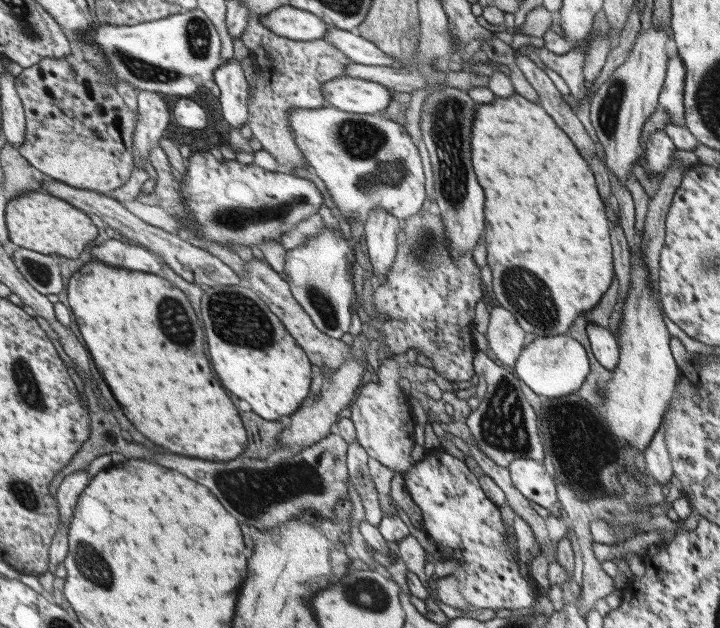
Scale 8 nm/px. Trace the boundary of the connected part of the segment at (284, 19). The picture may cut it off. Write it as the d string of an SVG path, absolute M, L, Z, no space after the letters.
M289 5L275 8L267 15L257 16L270 32L291 40L310 41L321 39L328 24L315 13Z

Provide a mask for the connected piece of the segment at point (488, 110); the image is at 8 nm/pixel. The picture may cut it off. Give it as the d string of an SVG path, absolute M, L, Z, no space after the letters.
M517 93L507 98L494 96L488 104L479 106L479 116L475 116L475 128L471 128L471 156L475 156L475 172L479 172L479 184L485 194L483 202L483 226L485 226L485 250L487 250L487 266L491 268L491 288L499 306L507 309L516 324L524 331L538 337L567 333L576 320L577 314L583 310L591 310L602 300L605 290L613 280L611 272L611 246L609 246L609 228L605 220L603 202L597 196L593 176L585 160L577 154L571 140L555 126L555 122L534 101L529 101Z

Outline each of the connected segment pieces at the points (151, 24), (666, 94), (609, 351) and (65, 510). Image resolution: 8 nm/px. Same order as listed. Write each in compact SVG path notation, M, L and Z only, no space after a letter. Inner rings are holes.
M197 8L192 11L174 14L161 20L142 22L135 26L119 26L100 24L99 28L90 34L91 40L106 53L112 71L118 80L129 82L137 91L163 92L173 96L193 96L207 82L214 81L215 72L221 65L221 38L211 22L211 18Z
M678 56L666 61L666 72L659 90L658 106L665 110L673 125L684 125L682 108L684 73L685 67Z
M587 324L586 336L591 350L590 356L595 358L604 369L609 371L615 369L617 359L619 359L619 352L613 333L605 328Z
M81 469L81 471L75 471L65 477L65 480L61 483L58 492L58 504L60 508L60 516L62 517L63 524L70 527L71 518L73 518L73 512L75 512L75 506L77 506L77 500L79 500L79 494L87 488L91 476L89 471Z

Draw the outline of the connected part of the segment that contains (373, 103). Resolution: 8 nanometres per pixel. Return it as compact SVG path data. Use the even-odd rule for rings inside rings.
M346 75L332 79L321 90L325 95L326 106L355 114L379 114L379 110L383 110L391 100L385 86Z

